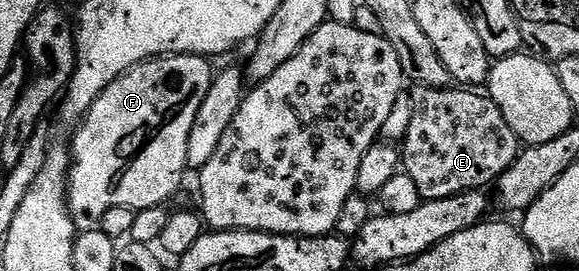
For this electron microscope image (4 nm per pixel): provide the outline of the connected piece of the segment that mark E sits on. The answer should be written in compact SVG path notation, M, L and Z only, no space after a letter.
M461 86L421 88L412 93L411 130L407 130L400 153L404 175L411 178L422 201L442 200L464 192L488 189L488 184L490 187L517 161L519 141L511 126L507 126L507 118L503 118L499 106L495 106L488 95L481 93L480 96L479 93Z

